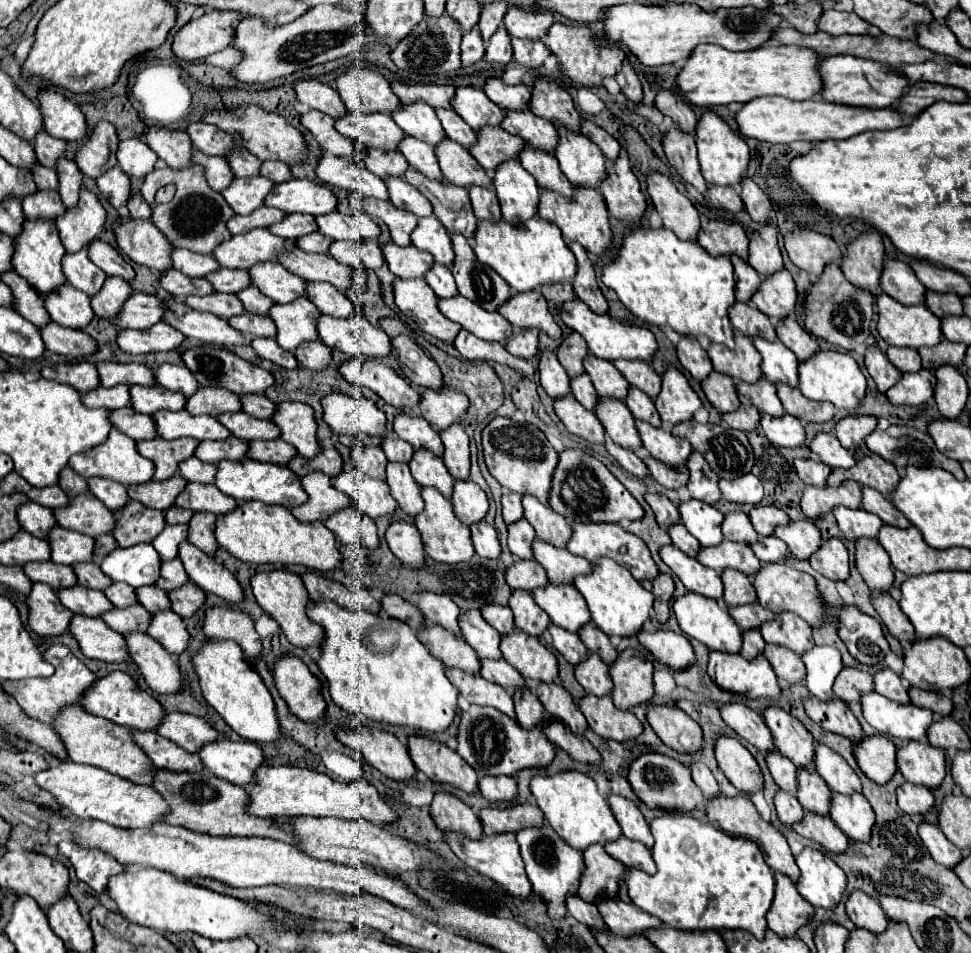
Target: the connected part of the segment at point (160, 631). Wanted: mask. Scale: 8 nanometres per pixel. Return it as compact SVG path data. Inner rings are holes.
M171 609L153 613L147 633L153 639L157 639L173 655L183 653L187 649L187 643L189 643L189 633L185 629L183 617L179 617Z

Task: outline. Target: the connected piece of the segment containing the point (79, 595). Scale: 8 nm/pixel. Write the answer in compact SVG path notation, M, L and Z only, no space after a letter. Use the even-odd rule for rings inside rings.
M73 585L67 589L57 591L59 601L73 613L83 613L87 617L99 617L101 613L113 609L111 601L103 595L103 591L83 589L81 585Z

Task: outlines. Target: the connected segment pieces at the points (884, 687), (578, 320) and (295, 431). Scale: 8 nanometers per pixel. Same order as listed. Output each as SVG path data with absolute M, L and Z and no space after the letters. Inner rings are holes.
M889 667L875 673L875 691L885 695L887 699L893 699L893 701L899 701L899 703L909 701L909 693L903 687L901 677L897 673L893 673Z
M577 297L571 301L565 301L561 305L561 319L567 327L577 331L585 339L589 351L601 359L607 359L607 361L615 361L615 359L651 361L651 357L657 351L657 341L649 329L637 327L637 325L625 325L625 323L621 323L609 315L597 315Z
M283 401L275 405L275 417L271 417L271 421L279 425L281 439L291 443L301 457L309 459L319 453L319 441L315 437L317 423L309 405L297 401Z

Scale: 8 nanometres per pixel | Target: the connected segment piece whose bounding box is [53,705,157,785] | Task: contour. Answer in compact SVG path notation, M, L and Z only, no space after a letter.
M77 705L63 709L63 713L55 719L53 727L61 735L71 761L83 763L83 765L95 765L103 771L109 771L109 773L123 777L127 781L133 781L137 785L153 785L153 775L155 775L157 767L151 763L151 759L147 755L143 755L143 749L139 749L139 745L135 745L135 741L131 737L131 729L119 727L111 721L95 717Z

